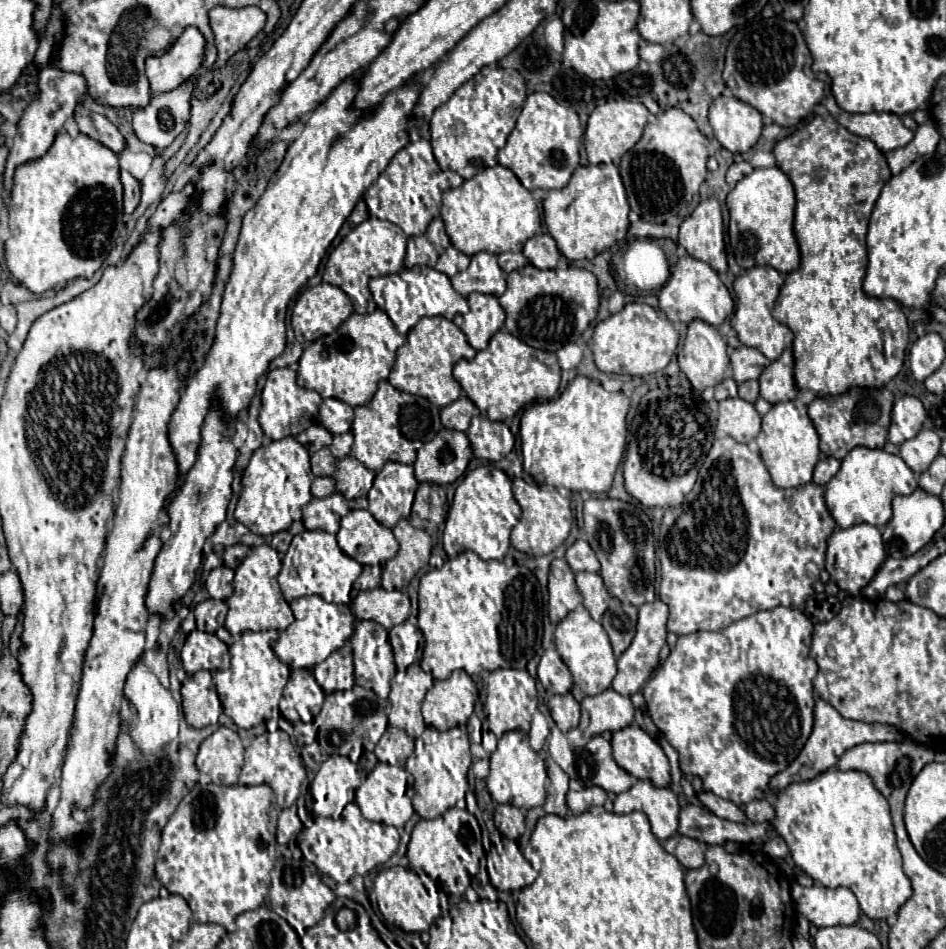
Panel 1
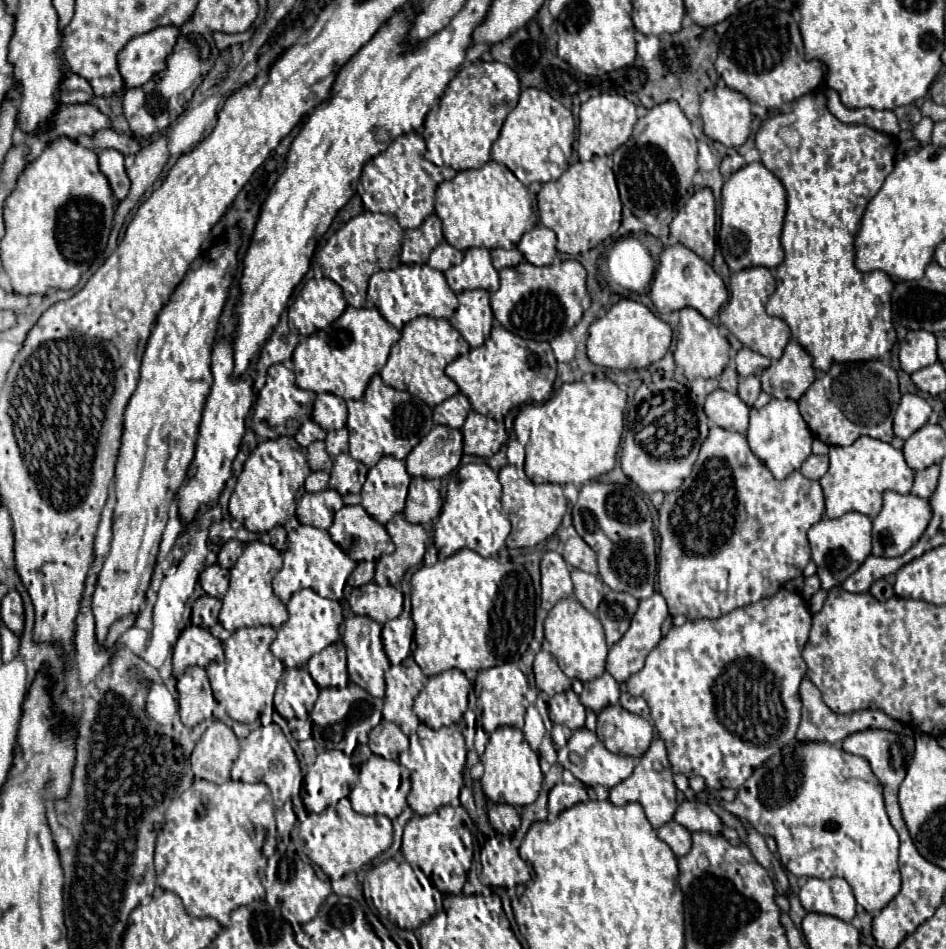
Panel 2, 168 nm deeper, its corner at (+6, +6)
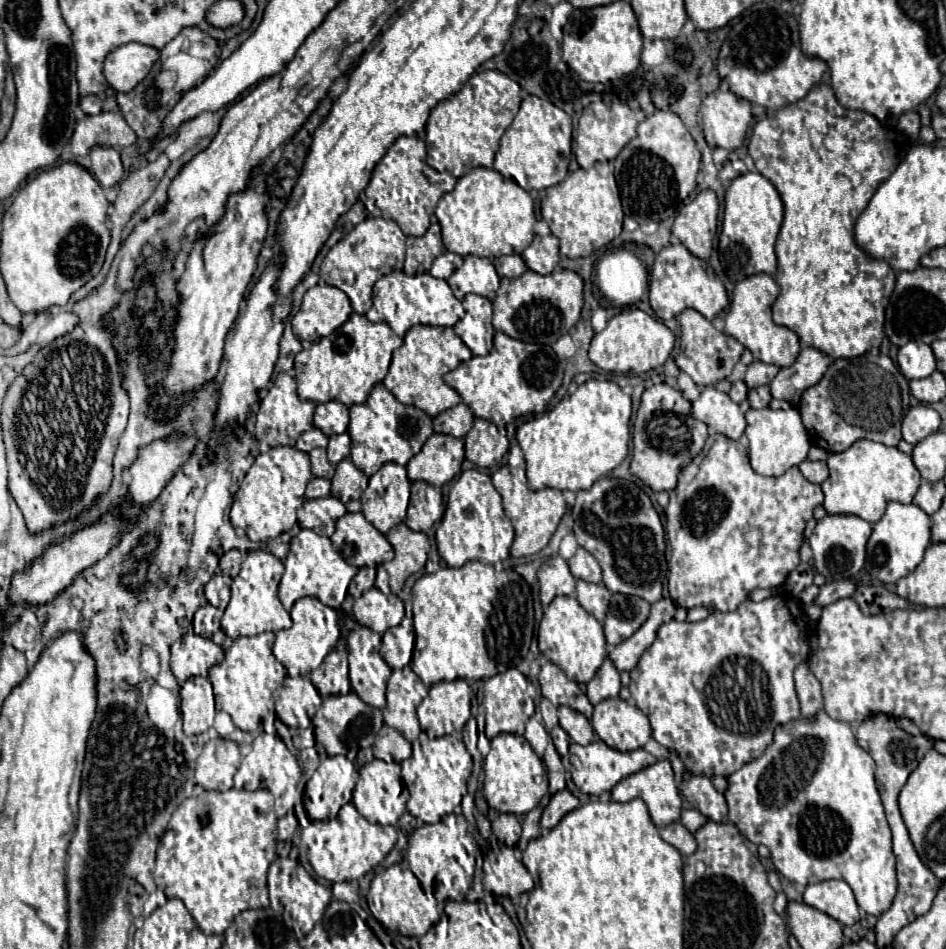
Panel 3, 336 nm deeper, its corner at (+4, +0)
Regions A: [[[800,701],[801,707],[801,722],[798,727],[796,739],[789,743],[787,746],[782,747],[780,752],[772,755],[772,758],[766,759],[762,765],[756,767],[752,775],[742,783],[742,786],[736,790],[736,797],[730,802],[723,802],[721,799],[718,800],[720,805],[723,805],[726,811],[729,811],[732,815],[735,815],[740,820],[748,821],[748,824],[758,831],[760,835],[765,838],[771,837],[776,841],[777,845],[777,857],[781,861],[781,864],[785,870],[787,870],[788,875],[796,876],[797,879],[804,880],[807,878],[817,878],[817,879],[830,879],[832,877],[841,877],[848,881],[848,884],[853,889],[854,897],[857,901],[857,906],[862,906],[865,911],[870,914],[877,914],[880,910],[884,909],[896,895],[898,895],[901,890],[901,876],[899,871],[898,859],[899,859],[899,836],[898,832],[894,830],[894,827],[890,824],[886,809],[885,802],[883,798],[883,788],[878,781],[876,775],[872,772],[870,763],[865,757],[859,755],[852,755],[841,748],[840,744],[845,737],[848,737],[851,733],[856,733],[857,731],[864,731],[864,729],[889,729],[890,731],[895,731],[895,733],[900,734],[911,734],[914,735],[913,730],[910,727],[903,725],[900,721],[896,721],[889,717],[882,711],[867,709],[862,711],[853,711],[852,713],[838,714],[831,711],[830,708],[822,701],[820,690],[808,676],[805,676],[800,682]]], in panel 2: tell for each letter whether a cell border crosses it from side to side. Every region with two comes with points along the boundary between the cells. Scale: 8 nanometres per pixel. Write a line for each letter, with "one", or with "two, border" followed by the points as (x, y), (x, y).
A: two, border (796, 739), (800, 741), (826, 740), (839, 745)

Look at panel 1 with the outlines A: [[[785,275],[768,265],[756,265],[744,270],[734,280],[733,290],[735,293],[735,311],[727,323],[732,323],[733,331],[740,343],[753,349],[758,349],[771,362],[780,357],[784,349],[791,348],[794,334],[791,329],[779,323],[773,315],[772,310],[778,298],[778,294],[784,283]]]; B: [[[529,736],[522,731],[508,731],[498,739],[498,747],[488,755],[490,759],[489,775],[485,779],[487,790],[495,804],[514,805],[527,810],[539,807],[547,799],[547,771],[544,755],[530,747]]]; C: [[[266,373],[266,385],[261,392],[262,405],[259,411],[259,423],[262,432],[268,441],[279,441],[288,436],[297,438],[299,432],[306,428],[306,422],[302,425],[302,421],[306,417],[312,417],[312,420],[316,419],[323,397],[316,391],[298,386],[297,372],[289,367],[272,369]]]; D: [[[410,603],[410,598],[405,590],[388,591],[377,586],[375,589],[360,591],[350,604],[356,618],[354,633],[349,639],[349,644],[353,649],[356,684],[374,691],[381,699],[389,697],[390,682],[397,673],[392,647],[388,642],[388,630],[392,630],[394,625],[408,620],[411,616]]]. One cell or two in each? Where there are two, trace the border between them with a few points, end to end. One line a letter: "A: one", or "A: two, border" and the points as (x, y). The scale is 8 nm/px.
A: one
B: one
C: one
D: two, border (356, 620), (374, 620), (387, 630)

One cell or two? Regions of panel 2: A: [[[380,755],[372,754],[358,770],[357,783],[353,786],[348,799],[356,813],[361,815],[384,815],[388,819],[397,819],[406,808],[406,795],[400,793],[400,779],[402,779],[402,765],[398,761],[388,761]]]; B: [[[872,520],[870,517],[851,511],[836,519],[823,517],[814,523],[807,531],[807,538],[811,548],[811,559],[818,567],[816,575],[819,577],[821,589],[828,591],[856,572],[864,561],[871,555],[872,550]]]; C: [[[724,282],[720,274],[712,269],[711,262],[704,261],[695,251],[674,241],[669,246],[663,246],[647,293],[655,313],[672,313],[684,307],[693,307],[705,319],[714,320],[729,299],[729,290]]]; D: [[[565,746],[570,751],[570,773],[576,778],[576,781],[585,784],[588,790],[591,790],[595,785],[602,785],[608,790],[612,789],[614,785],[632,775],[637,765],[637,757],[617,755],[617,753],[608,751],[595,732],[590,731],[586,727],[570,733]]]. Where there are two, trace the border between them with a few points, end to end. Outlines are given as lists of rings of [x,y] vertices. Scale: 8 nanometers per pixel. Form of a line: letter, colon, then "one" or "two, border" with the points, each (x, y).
A: one
B: one
C: one
D: one

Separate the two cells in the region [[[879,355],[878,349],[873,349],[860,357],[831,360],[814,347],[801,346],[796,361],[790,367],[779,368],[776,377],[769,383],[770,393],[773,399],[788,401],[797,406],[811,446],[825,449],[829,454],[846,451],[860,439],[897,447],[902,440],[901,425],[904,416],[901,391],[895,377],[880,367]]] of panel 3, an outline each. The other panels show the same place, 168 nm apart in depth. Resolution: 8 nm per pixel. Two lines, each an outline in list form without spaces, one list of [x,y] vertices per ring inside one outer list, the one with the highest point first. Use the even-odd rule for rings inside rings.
[[[801,346],[796,361],[790,367],[779,368],[776,377],[769,383],[772,398],[797,406],[802,393],[822,379],[829,364],[831,359],[822,351]]]
[[[878,349],[860,357],[831,360],[824,376],[802,393],[797,409],[811,441],[829,454],[841,453],[860,439],[897,447],[902,440],[902,397],[898,383],[880,367]]]

